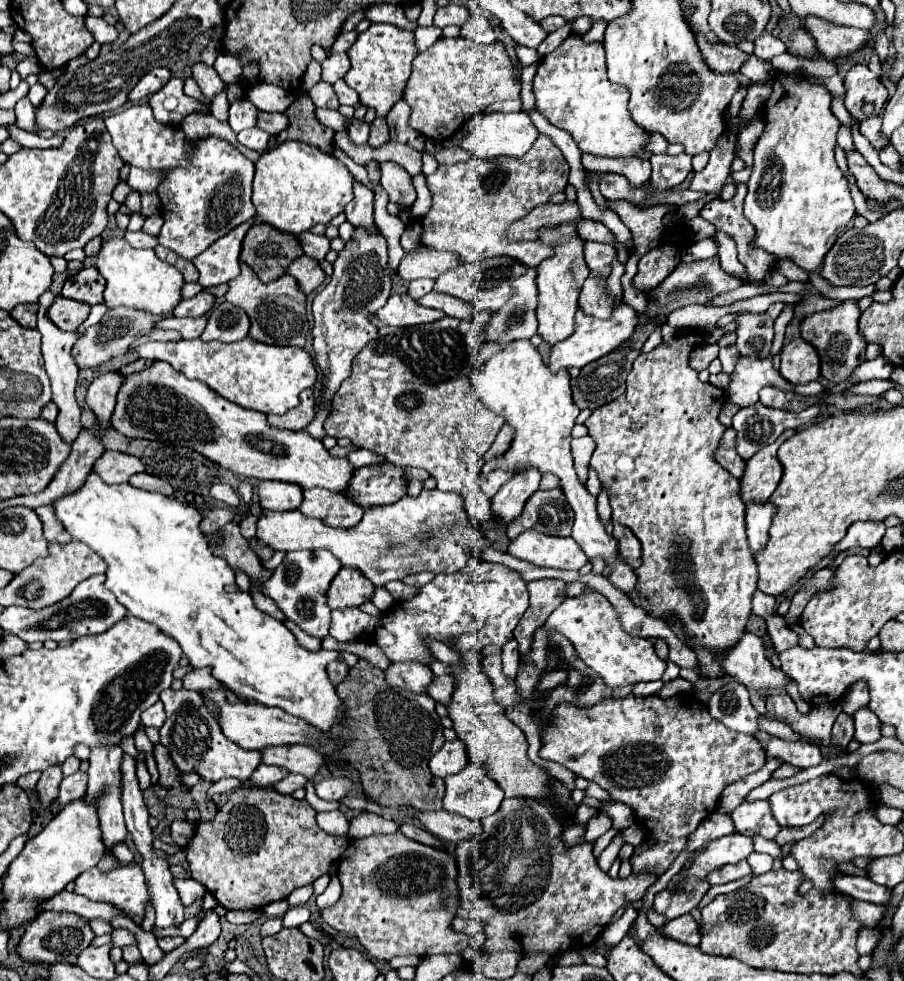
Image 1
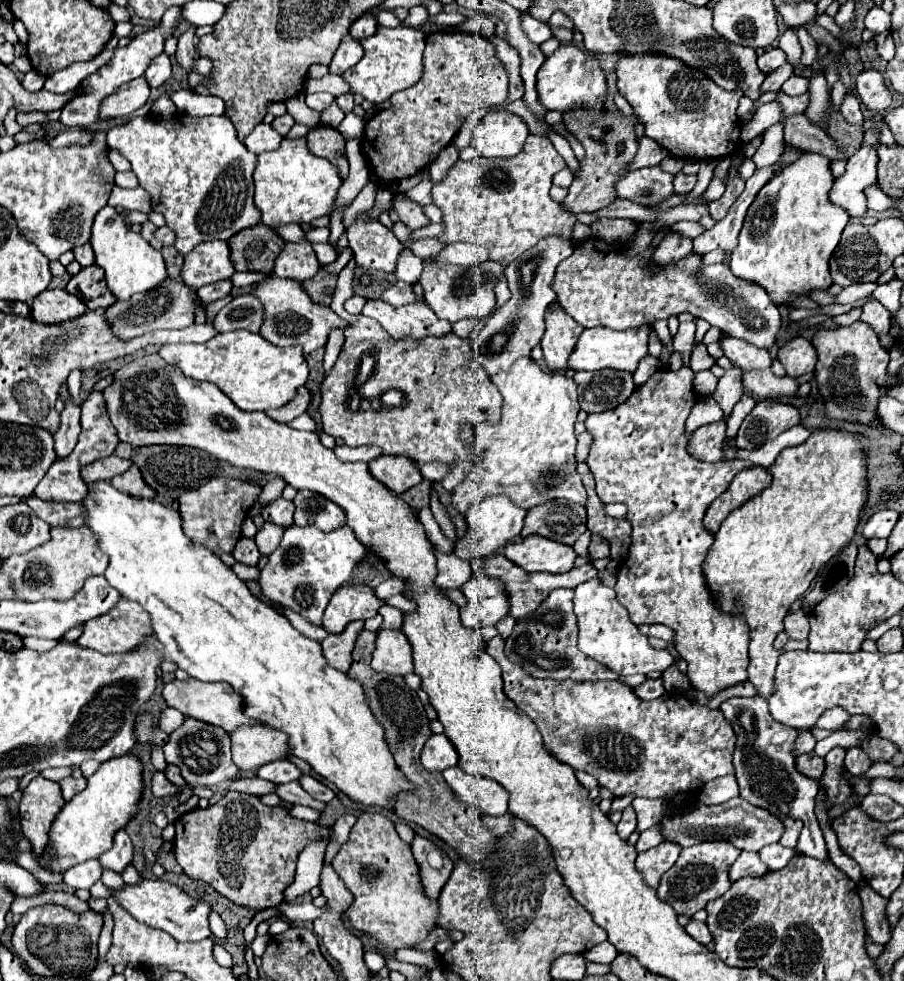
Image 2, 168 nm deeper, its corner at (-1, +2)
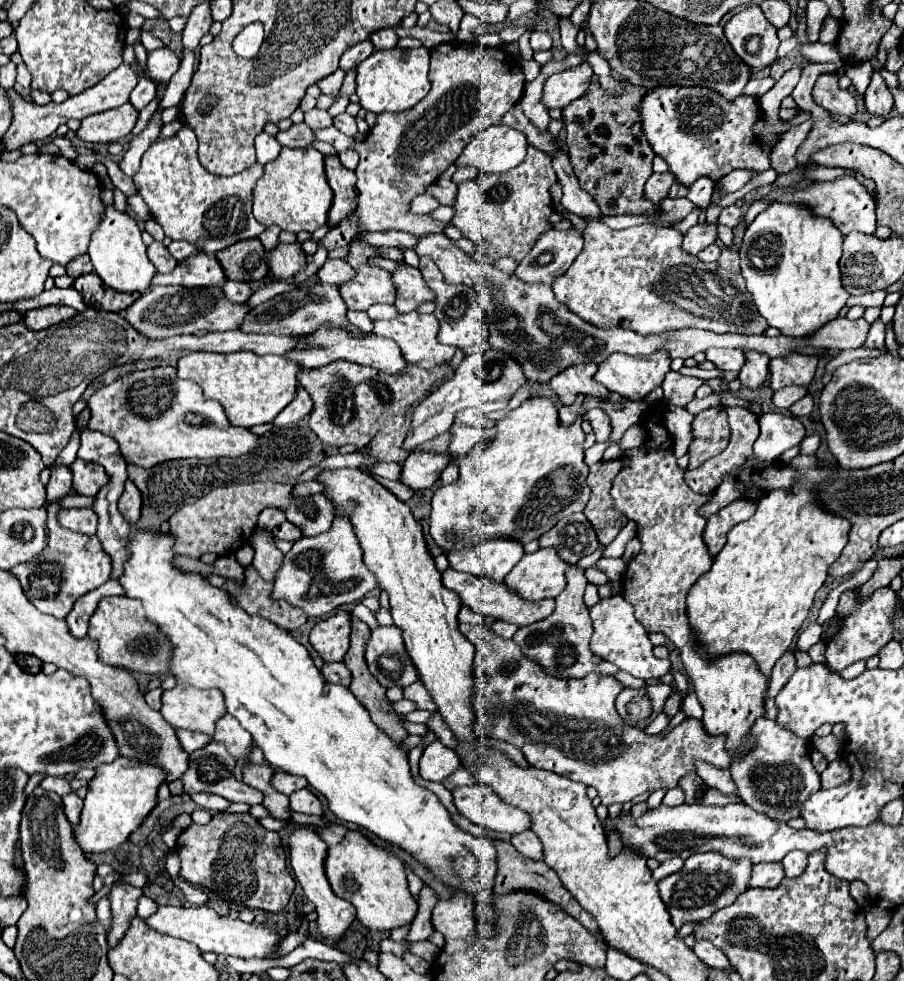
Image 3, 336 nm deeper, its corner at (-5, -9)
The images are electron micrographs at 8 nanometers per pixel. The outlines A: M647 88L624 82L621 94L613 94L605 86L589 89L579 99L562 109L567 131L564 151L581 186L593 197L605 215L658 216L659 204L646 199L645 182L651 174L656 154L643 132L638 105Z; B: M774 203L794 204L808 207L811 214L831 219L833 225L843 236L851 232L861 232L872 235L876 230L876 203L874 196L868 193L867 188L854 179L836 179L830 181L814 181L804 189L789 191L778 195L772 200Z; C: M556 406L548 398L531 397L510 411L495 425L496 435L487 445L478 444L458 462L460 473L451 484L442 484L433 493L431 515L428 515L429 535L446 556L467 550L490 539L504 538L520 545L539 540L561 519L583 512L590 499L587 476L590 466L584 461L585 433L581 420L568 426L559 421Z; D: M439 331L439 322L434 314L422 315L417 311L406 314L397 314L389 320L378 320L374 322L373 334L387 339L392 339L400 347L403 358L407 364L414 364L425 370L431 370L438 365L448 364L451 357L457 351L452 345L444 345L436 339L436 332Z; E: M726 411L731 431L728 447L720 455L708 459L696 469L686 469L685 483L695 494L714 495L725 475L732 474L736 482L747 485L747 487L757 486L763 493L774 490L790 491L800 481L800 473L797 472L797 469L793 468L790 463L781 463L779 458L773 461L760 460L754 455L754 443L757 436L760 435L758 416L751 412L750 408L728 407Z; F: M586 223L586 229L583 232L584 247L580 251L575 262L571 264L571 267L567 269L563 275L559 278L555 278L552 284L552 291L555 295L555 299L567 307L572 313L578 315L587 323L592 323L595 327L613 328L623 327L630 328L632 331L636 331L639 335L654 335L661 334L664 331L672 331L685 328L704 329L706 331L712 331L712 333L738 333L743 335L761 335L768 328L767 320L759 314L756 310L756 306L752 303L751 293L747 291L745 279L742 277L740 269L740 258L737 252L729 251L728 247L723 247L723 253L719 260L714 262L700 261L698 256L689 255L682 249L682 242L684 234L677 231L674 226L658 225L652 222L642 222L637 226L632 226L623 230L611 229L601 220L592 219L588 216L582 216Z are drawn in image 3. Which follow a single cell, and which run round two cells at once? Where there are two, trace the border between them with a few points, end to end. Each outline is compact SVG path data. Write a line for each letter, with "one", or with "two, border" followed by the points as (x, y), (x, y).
A: one
B: one
C: one
D: one
E: one
F: one

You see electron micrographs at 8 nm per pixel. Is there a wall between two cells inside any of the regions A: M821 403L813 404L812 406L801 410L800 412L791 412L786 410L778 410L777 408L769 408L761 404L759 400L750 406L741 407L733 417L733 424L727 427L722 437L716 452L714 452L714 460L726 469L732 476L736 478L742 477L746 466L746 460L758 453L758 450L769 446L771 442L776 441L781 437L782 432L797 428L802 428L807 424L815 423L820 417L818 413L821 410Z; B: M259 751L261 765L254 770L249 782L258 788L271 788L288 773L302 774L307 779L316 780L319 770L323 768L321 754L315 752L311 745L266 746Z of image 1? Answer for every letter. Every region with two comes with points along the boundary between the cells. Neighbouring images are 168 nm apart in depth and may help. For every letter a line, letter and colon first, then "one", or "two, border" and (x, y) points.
A: two, border (730, 427), (735, 431), (735, 451), (744, 461)
B: two, border (261, 764), (279, 765), (285, 767), (289, 772)

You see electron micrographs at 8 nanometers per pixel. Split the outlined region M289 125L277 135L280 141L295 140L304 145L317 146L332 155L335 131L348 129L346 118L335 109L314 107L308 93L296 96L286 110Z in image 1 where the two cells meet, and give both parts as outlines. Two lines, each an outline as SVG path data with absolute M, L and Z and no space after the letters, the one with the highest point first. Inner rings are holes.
M304 92L296 96L293 105L286 110L289 125L286 130L277 135L280 141L295 140L304 145L317 146L319 150L327 151L332 155L334 150L335 131L323 126L314 117L314 104L308 93Z
M315 107L314 117L318 119L318 122L322 123L323 126L330 128L334 131L348 129L346 118L335 109Z

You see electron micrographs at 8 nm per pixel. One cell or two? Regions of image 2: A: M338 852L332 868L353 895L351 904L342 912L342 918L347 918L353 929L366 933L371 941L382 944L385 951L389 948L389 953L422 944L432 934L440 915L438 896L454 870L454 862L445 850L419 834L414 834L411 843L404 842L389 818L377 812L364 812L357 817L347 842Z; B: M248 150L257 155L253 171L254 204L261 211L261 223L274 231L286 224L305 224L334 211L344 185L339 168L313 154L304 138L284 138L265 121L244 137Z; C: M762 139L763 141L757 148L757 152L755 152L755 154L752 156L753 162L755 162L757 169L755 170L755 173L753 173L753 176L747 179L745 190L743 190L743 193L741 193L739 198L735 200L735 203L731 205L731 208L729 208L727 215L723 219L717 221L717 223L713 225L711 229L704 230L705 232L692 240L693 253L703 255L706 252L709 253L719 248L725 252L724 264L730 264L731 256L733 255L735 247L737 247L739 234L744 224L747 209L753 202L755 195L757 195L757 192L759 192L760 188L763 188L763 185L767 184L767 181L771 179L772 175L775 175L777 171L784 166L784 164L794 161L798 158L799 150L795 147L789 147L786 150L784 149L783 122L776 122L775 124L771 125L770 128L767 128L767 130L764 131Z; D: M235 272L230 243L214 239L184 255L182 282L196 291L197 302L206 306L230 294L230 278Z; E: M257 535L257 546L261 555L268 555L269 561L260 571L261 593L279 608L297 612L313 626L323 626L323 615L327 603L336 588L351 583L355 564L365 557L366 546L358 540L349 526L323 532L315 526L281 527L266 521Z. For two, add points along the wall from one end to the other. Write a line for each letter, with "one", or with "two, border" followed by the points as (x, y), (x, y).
A: two, border (410, 843), (412, 853), (419, 866), (422, 887), (429, 896), (437, 899)
B: two, border (284, 138), (274, 149), (262, 151), (257, 155)
C: two, border (785, 150), (774, 164), (757, 169)
D: two, border (229, 279), (215, 281), (195, 290)
E: two, border (287, 528), (278, 546), (268, 555)

